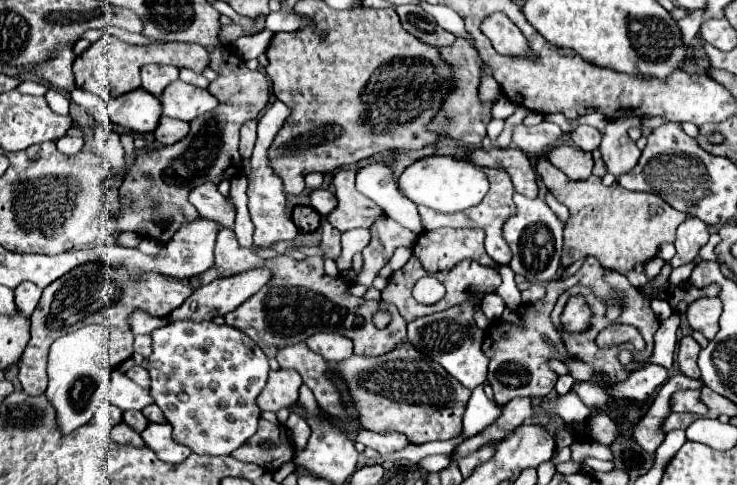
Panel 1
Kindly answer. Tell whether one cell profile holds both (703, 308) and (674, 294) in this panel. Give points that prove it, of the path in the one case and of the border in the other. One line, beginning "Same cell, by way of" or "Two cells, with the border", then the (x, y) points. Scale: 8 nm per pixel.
Two cells, with the border (684, 316), (687, 313), (689, 304), (692, 304), (694, 301), (697, 301), (702, 297), (719, 297)

